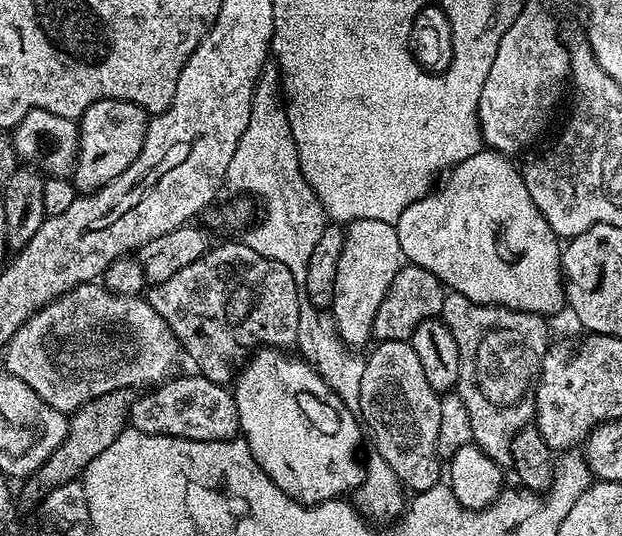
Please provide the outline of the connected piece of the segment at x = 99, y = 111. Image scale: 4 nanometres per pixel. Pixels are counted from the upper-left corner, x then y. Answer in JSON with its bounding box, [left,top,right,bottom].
[72,99,147,193]

